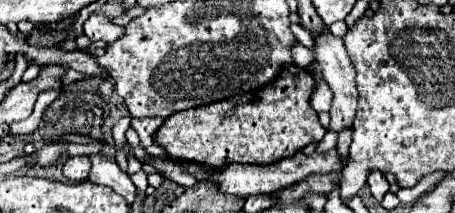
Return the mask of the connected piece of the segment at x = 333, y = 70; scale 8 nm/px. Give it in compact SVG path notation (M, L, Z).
M324 27L320 33L316 33L314 39L316 39L314 53L316 53L318 69L322 71L324 81L330 85L330 89L334 93L332 107L330 107L330 117L332 117L330 129L336 131L336 133L340 133L344 127L350 127L352 121L354 121L354 111L356 111L356 103L358 103L358 91L356 91L356 83L354 83L356 71L354 71L354 65L352 65L350 57L346 55L344 41L340 37L334 37L328 27Z

